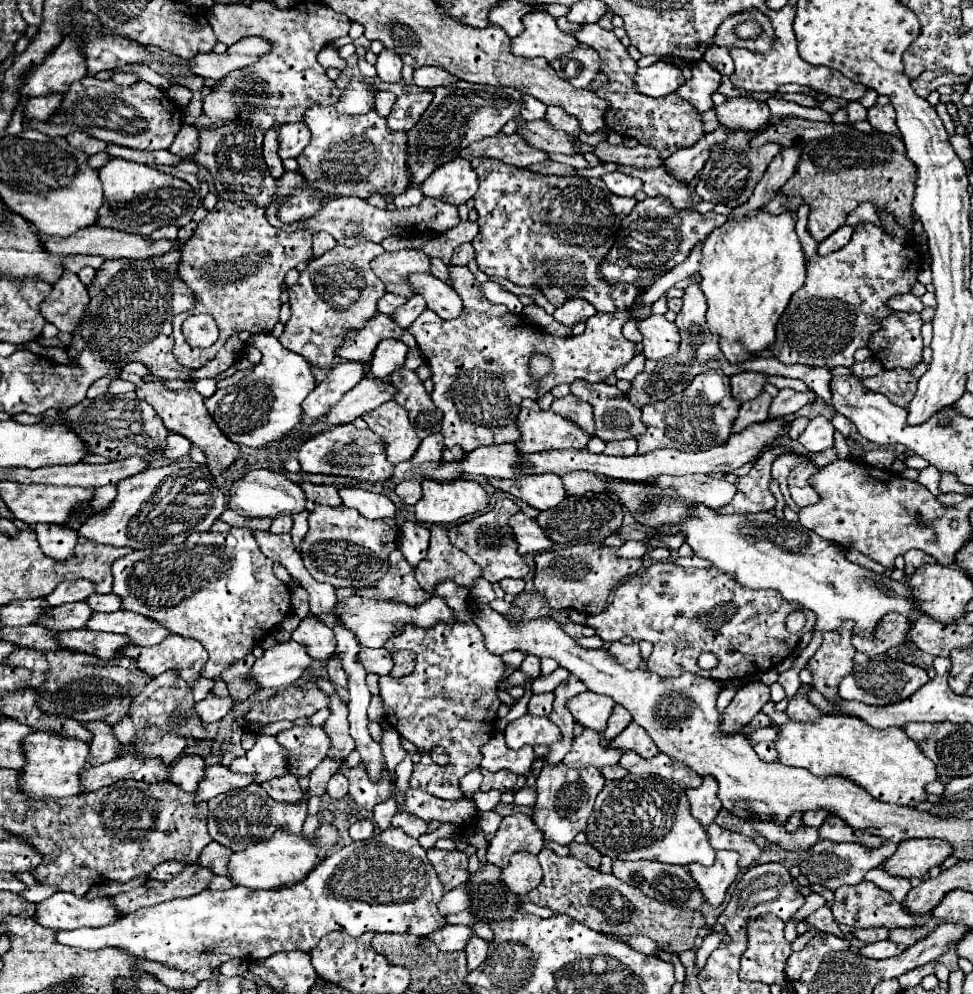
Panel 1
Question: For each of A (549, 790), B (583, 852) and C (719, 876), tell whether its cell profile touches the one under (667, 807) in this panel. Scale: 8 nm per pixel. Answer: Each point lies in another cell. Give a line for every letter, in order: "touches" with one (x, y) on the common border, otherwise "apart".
A: touches (593, 806)
B: touches (594, 848)
C: touches (701, 864)

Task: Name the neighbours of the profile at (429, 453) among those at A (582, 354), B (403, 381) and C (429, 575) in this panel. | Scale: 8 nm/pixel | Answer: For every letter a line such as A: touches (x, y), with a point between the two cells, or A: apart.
A: touches (443, 439)
B: touches (431, 434)
C: apart

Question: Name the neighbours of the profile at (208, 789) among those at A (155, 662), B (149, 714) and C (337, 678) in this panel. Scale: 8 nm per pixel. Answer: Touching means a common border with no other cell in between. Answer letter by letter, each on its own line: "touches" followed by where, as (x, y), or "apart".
A: apart
B: apart
C: apart

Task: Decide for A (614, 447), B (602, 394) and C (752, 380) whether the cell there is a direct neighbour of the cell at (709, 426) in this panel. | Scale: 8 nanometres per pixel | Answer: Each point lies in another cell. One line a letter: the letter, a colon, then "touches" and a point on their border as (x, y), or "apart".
A: touches (637, 445)
B: touches (643, 423)
C: touches (730, 392)

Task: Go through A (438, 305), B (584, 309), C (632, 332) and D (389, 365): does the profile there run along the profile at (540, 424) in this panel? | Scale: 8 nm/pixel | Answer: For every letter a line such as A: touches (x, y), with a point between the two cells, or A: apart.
A: apart
B: apart
C: apart
D: apart

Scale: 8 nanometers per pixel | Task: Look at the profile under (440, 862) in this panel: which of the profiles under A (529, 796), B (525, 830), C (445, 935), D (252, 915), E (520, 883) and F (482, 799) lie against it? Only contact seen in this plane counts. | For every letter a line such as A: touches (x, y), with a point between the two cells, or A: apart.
A: apart
B: apart
C: apart
D: touches (435, 871)
E: apart
F: apart

